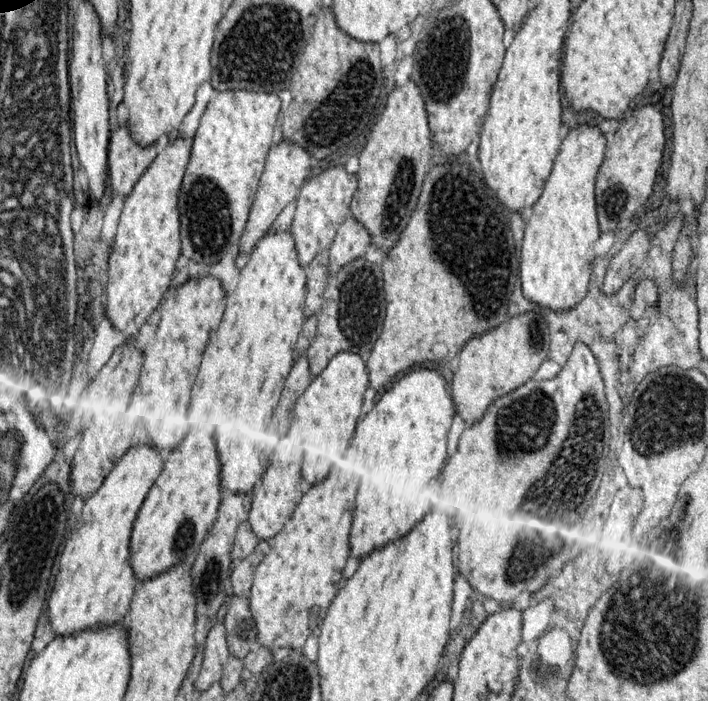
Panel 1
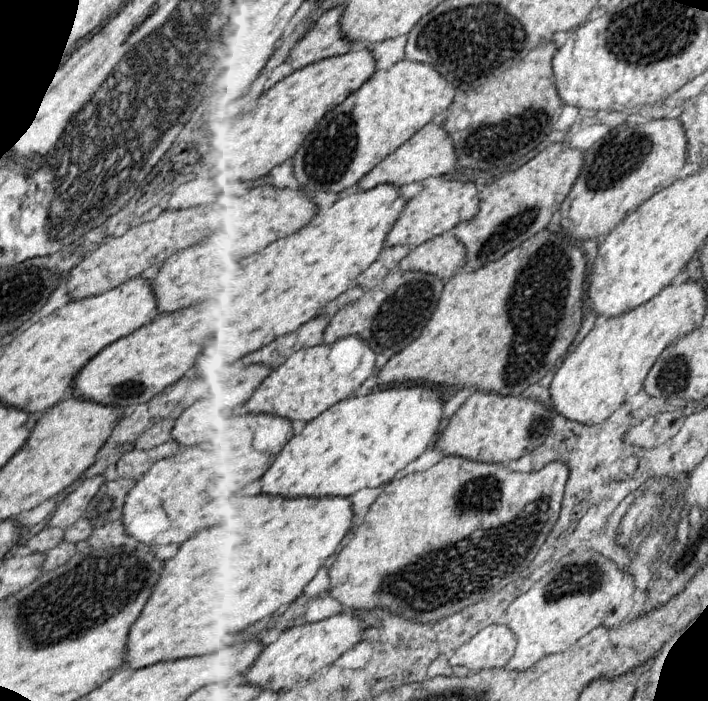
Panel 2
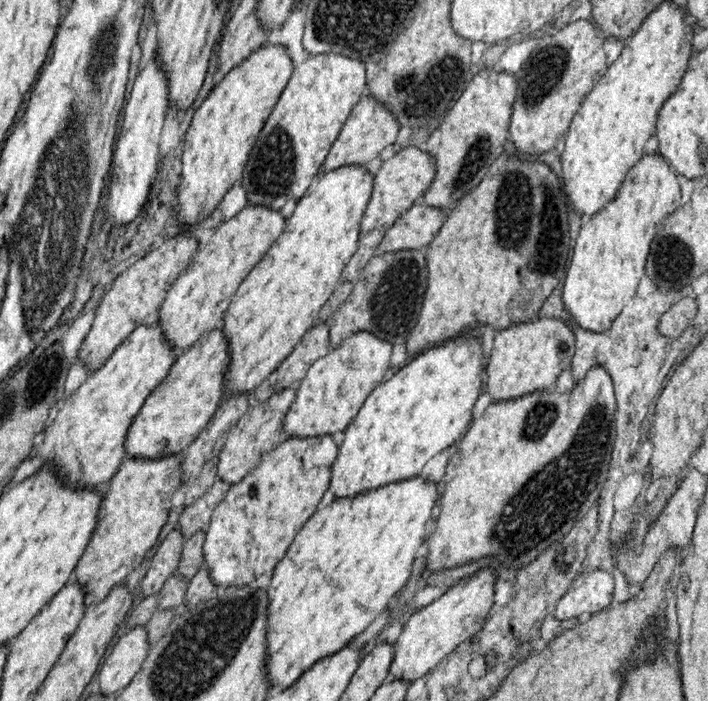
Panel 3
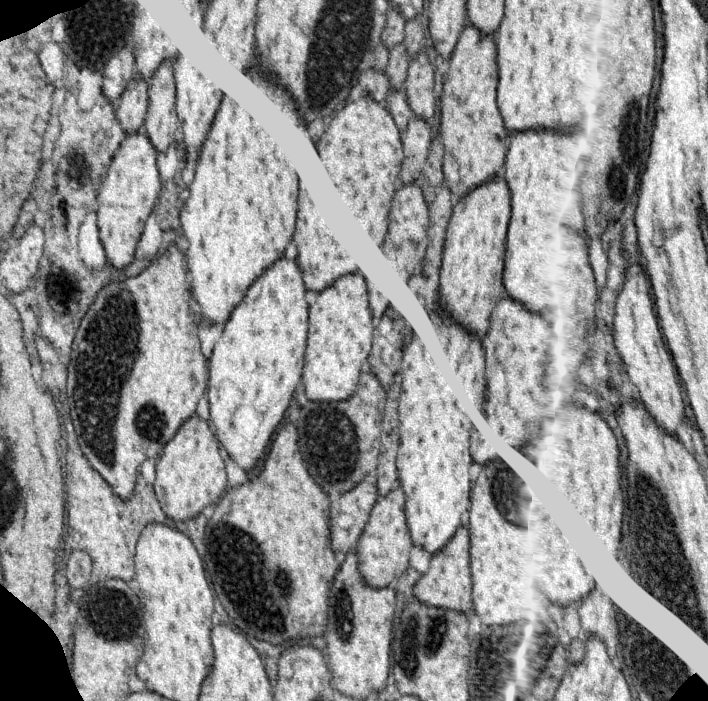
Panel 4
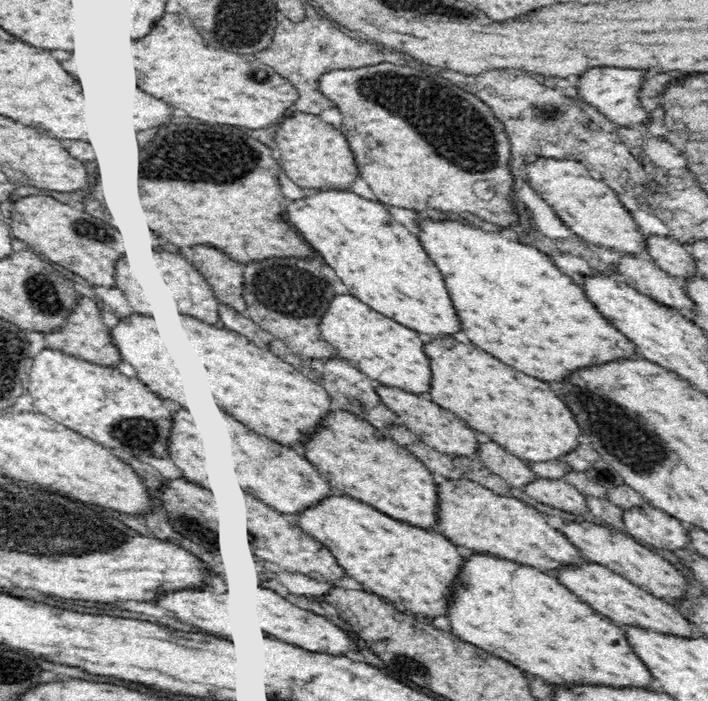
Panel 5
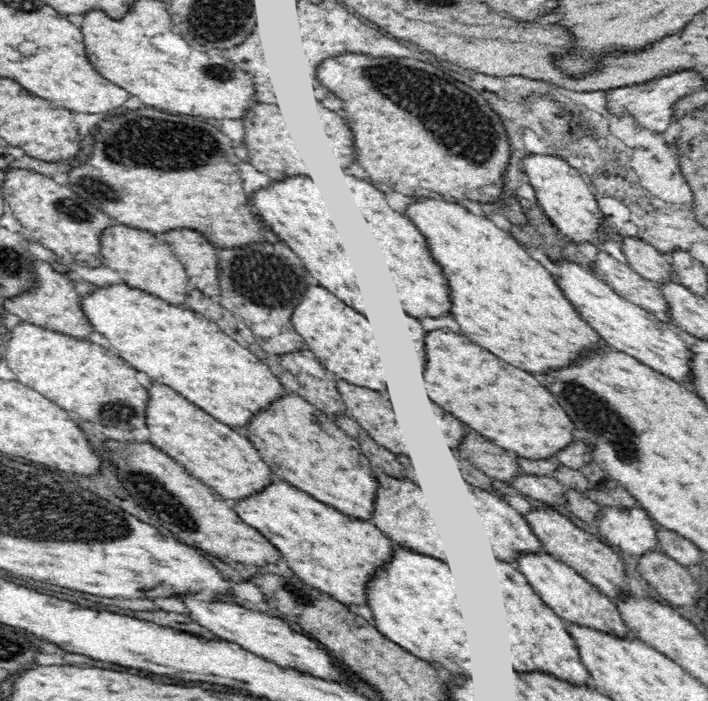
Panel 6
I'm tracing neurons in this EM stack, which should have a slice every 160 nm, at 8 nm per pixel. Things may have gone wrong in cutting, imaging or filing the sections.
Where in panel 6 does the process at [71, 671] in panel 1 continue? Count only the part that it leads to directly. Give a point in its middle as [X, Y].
[446, 617]

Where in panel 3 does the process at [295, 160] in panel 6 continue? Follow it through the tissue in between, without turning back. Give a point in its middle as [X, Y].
[525, 359]

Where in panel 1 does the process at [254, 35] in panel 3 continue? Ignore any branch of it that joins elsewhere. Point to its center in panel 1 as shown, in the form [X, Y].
[125, 165]

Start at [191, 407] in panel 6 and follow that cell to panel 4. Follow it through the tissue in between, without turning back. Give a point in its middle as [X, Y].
[514, 341]

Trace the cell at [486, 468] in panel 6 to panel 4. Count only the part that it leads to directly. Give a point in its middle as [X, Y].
[417, 134]

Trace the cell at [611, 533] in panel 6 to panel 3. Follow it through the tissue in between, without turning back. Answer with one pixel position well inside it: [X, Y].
[124, 662]

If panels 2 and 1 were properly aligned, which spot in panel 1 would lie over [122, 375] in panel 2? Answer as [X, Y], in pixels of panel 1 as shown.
[185, 503]

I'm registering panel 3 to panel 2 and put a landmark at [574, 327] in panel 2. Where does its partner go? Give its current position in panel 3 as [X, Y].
[554, 257]

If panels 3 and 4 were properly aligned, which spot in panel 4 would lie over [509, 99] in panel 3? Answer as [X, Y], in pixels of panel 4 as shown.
[339, 659]

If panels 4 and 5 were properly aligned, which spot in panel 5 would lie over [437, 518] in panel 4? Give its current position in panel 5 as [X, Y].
[162, 361]

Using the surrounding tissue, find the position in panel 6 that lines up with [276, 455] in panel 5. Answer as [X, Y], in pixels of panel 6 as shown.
[245, 454]

